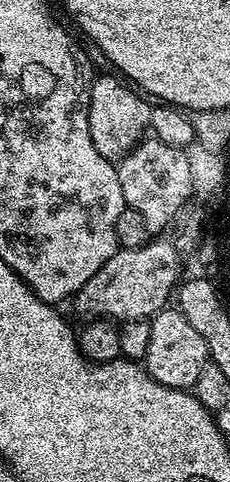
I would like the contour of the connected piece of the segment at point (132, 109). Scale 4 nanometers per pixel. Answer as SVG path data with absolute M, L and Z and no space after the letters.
M105 75L98 76L94 80L89 90L88 107L88 129L91 132L91 141L94 142L95 149L112 163L120 162L121 158L144 138L152 111L152 106L146 98L118 76L115 77Z

